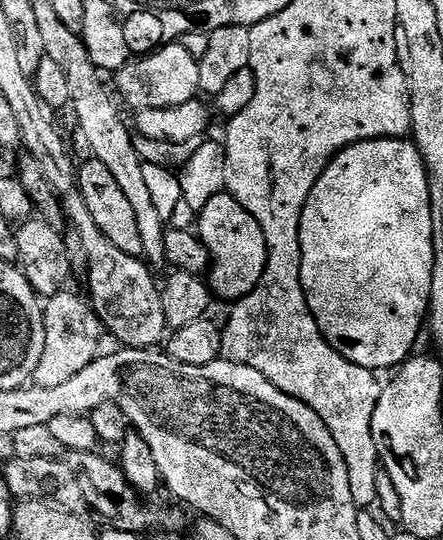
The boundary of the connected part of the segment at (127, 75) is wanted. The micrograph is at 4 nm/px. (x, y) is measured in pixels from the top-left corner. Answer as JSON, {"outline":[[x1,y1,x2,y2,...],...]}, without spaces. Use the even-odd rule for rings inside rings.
{"outline":[[177,42,167,43,157,50,135,58,116,73,118,92,131,104,134,110,139,108,167,108,180,106,199,95,200,70,198,62]]}

